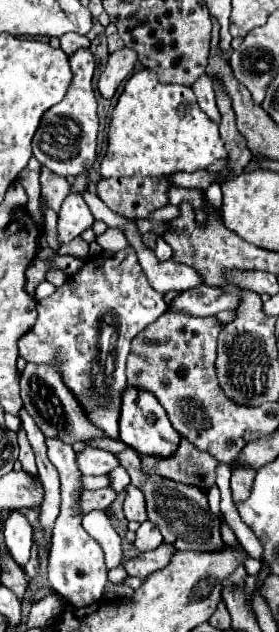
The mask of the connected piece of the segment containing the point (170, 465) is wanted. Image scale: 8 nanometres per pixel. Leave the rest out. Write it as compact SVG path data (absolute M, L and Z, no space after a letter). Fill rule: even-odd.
M181 437L177 455L169 459L141 457L141 461L147 473L157 473L161 477L169 477L199 489L209 489L215 483L217 459L205 451L197 451L197 447L193 447L193 443L189 443L185 437Z

